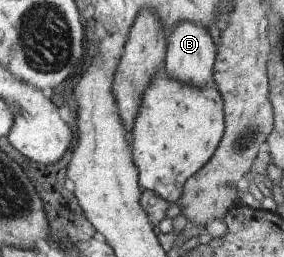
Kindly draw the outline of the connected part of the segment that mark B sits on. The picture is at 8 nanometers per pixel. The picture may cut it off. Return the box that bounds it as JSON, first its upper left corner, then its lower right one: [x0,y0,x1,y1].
[164,21,216,87]

